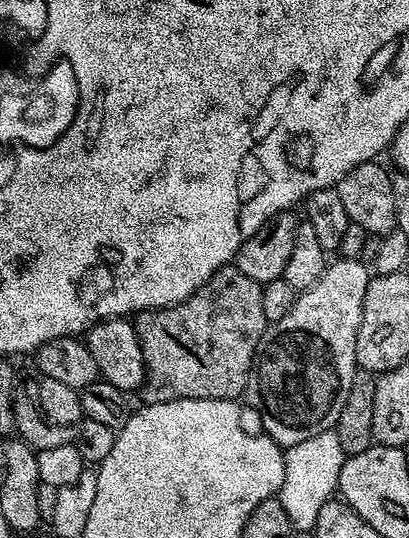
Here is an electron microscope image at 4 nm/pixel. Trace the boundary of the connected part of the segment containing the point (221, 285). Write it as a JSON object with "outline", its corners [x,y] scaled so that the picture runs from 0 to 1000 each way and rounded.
{"outline":[[[579,496],[526,504],[455,559],[411,574],[350,574],[323,597],[357,677],[357,703],[342,721],[347,745],[362,753],[430,742],[528,742],[572,745],[601,729],[621,656],[631,651],[653,599],[645,593],[641,532],[606,519]]]}

